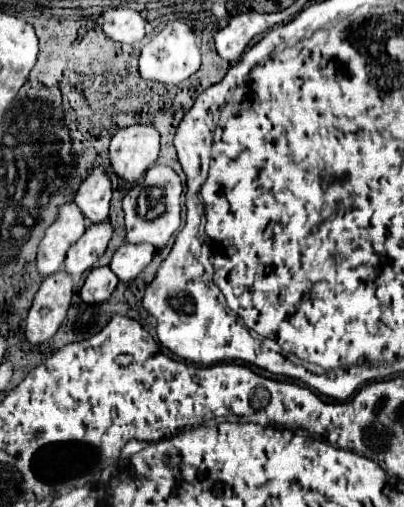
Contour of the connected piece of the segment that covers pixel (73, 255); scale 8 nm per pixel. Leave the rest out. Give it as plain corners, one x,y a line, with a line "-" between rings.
108,221
104,223
94,223
86,229
86,233
68,249
64,267
68,273
72,273
74,277
80,277
82,273
86,273
88,269
94,267
94,263
98,261
98,257
104,255
106,245
112,237
112,225

